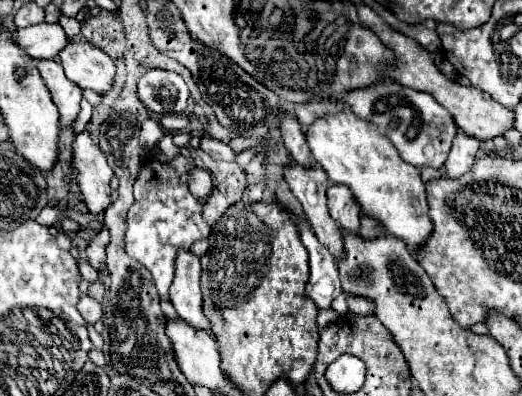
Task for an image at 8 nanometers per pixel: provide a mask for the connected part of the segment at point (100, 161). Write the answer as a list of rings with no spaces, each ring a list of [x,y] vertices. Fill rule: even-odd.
[[[87,129],[75,135],[71,163],[77,171],[77,183],[81,187],[87,209],[91,213],[105,211],[111,205],[109,181],[113,177],[113,169],[109,167],[107,157],[101,153],[101,147],[93,141],[93,135]]]

